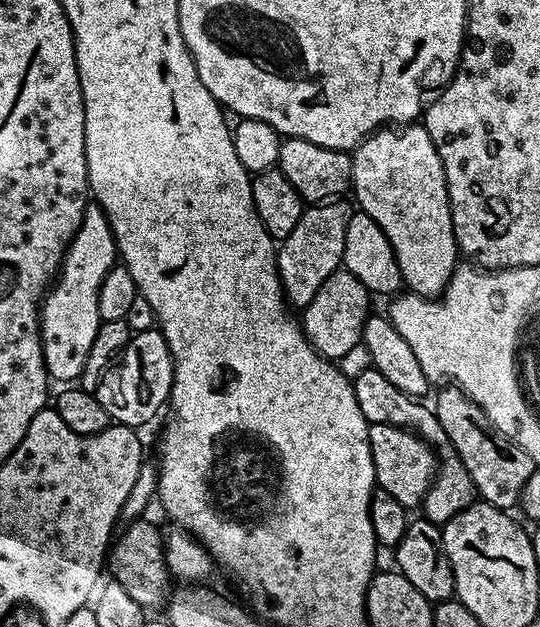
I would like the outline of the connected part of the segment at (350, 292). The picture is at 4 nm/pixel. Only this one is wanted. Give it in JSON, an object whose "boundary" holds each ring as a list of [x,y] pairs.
{"boundary":[[[344,270],[331,274],[331,278],[327,278],[327,282],[319,286],[315,298],[311,298],[299,320],[312,348],[326,360],[339,362],[343,354],[347,354],[347,350],[358,347],[365,320],[371,315],[369,299],[369,289],[363,286],[363,282],[359,282],[359,278],[355,278],[355,274]]]}

